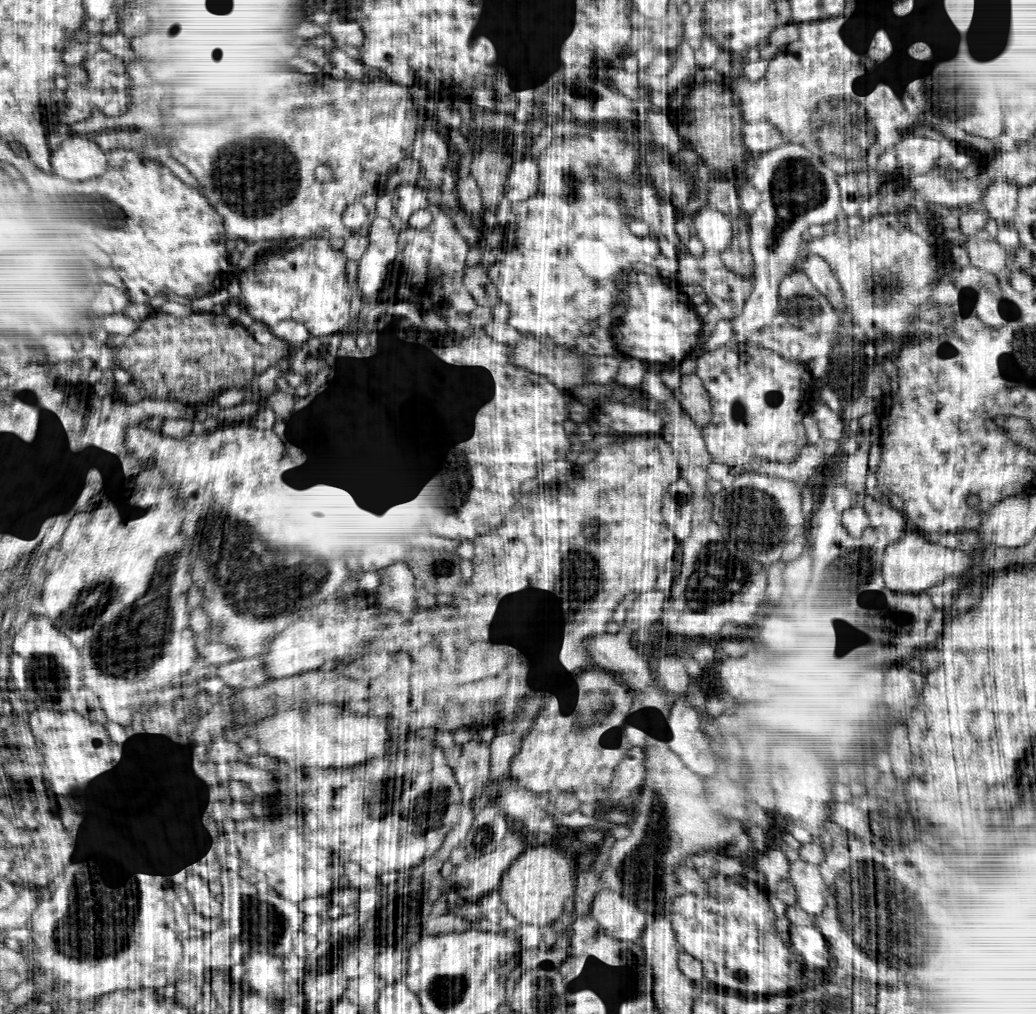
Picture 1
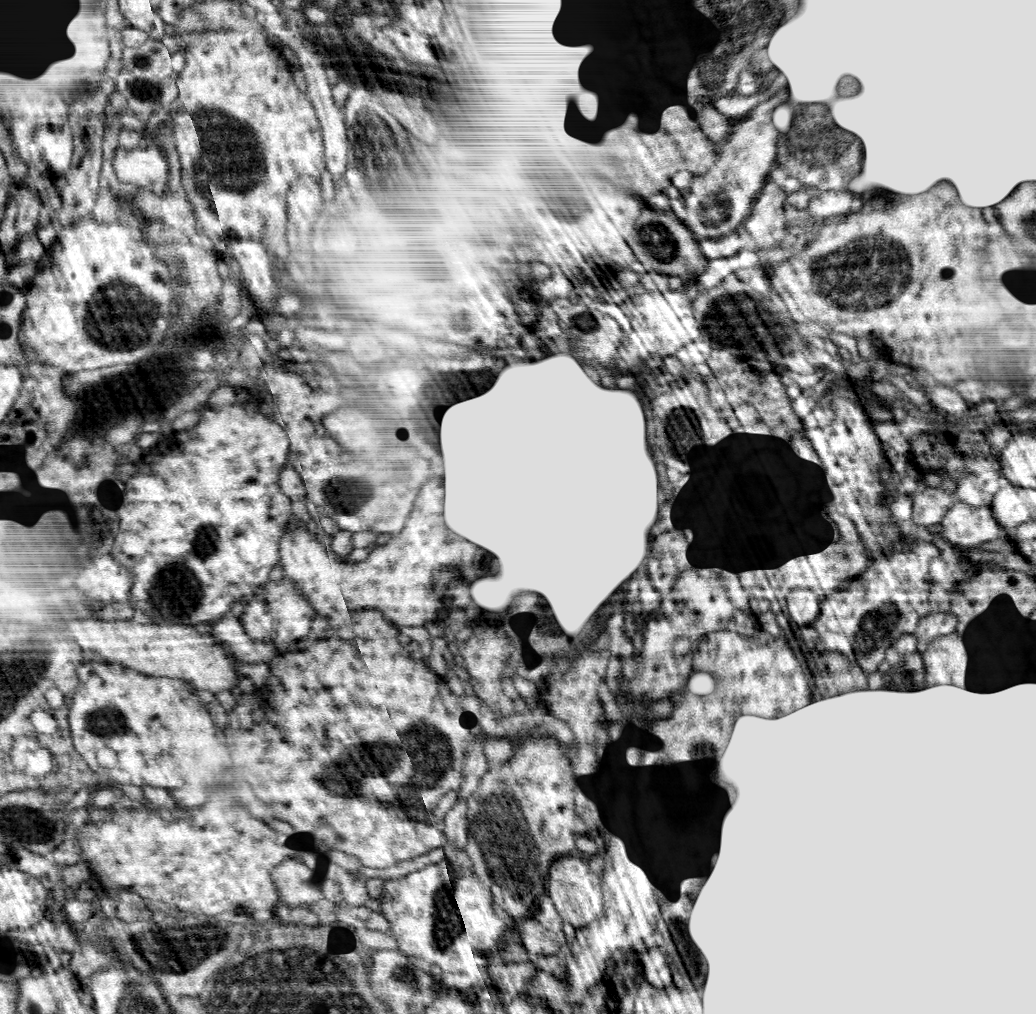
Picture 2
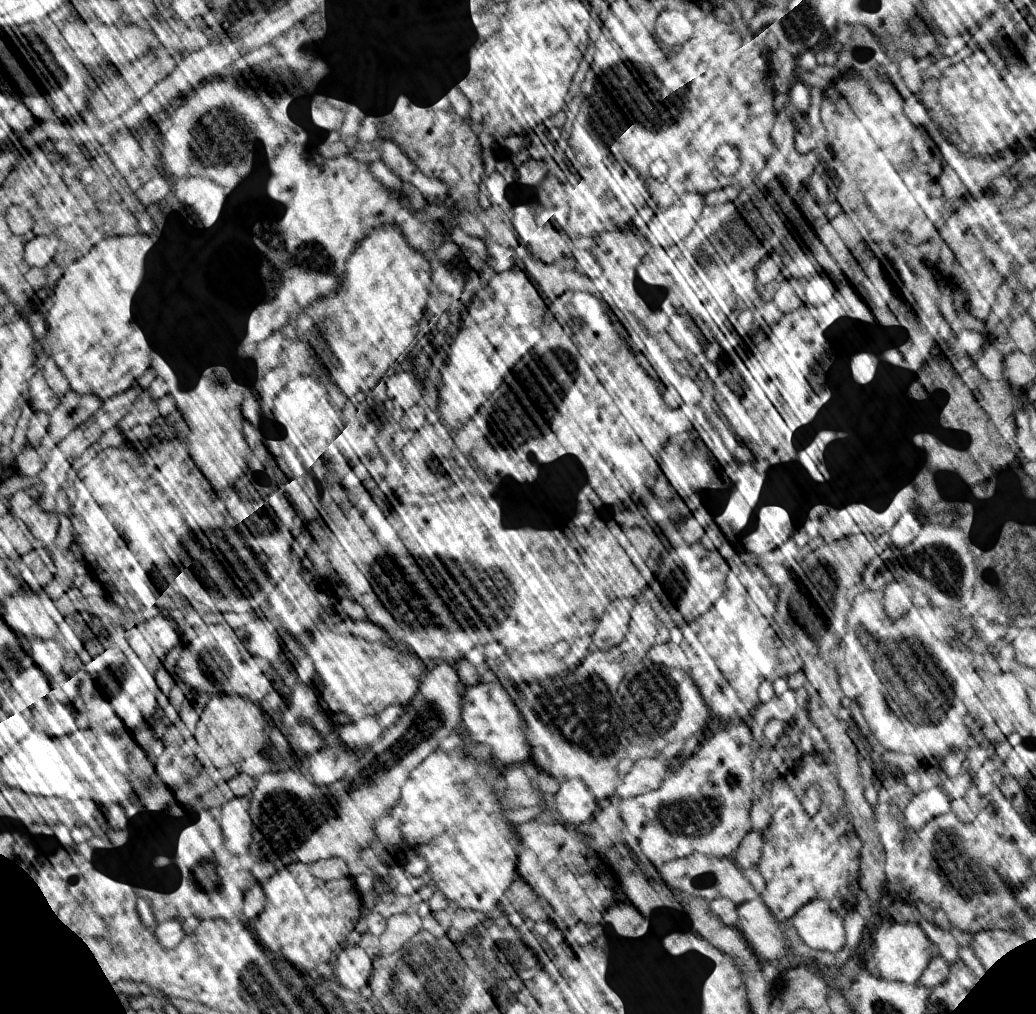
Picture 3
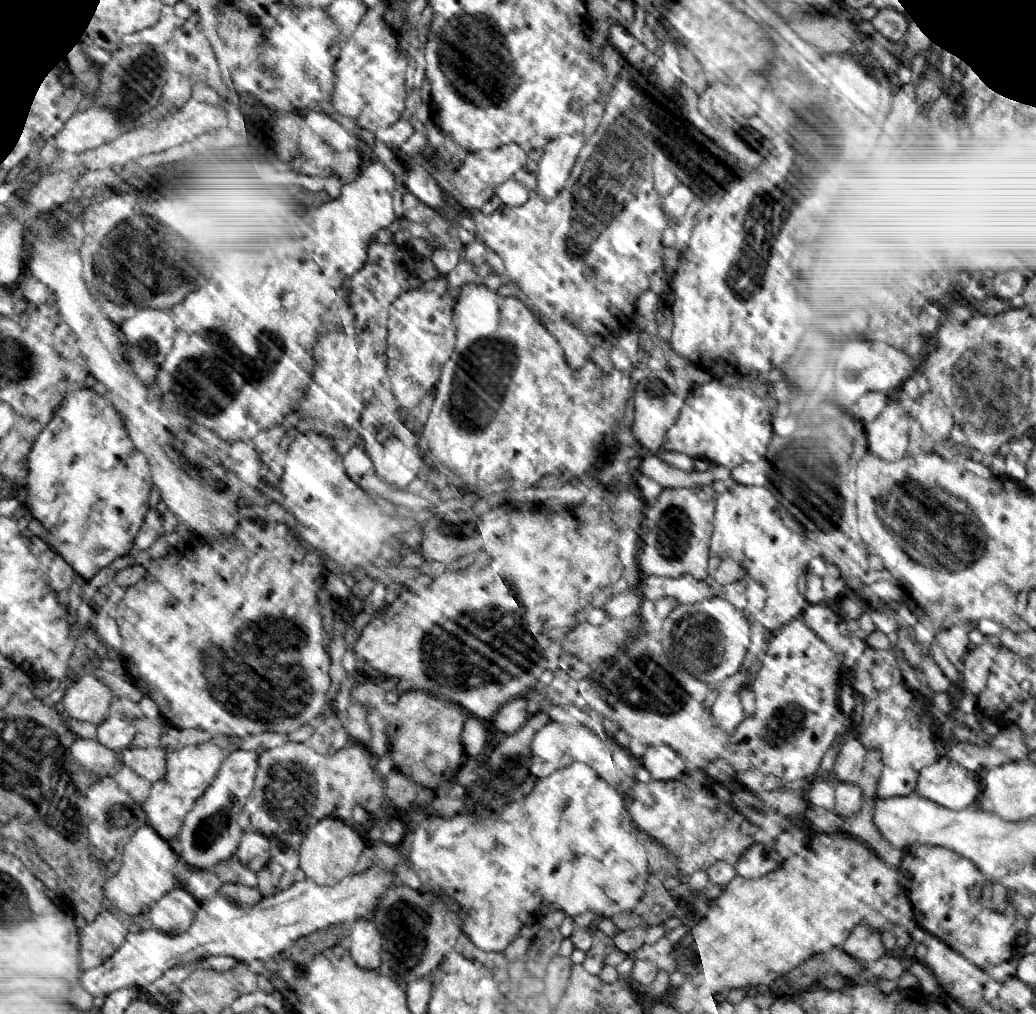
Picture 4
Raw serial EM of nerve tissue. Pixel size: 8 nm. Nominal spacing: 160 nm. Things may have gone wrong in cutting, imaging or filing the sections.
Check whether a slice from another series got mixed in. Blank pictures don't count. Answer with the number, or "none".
none

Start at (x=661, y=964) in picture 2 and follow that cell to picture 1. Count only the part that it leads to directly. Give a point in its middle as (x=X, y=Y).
(x=621, y=919)

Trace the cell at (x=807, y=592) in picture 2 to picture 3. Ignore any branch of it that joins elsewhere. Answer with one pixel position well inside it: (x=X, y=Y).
(x=575, y=801)

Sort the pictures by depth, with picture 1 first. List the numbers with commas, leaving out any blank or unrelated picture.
1, 3, 4, 2

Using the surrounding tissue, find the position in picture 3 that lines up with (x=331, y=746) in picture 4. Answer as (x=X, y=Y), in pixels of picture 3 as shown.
(x=271, y=633)

